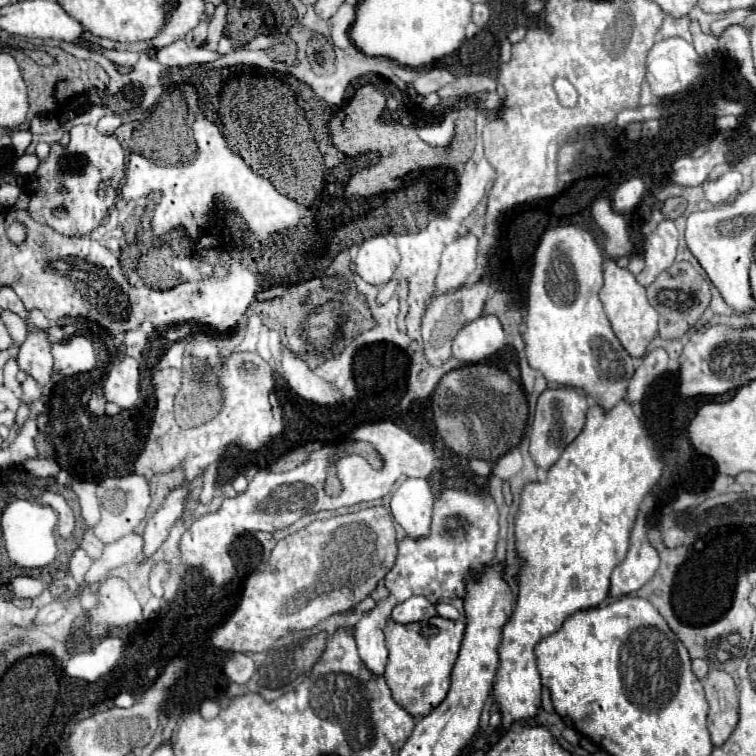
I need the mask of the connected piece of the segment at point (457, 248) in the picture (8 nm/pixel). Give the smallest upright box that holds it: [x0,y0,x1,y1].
[435,233,477,295]

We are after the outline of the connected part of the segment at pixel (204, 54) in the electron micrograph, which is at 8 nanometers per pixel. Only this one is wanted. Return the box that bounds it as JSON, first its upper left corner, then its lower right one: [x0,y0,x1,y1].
[155,41,221,67]

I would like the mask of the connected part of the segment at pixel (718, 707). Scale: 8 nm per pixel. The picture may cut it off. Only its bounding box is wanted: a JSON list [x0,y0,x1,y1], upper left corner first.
[703,669,737,745]

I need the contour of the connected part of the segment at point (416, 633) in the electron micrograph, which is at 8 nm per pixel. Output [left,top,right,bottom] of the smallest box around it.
[383,617,465,717]

